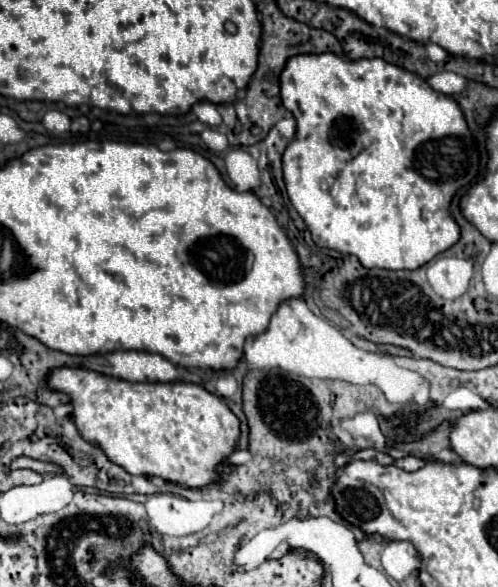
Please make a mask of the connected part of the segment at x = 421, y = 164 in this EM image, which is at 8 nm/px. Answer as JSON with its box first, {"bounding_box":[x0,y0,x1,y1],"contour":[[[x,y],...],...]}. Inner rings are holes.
{"bounding_box":[279,53,481,269],"contour":[[[305,53],[305,55],[289,57],[279,75],[279,85],[281,85],[281,101],[293,113],[295,123],[297,123],[295,137],[289,141],[289,145],[283,153],[283,181],[285,181],[285,189],[287,189],[291,205],[303,217],[317,247],[335,249],[339,253],[355,255],[361,261],[361,265],[367,269],[373,269],[373,267],[417,269],[459,241],[459,225],[449,215],[449,203],[451,203],[453,195],[457,193],[457,189],[465,187],[479,175],[481,165],[479,165],[479,151],[473,145],[473,137],[467,129],[463,113],[451,97],[447,97],[445,93],[435,93],[435,89],[431,89],[427,85],[427,81],[423,81],[419,75],[415,75],[407,69],[401,69],[397,65],[391,65],[379,57],[351,61],[351,59],[339,57],[335,53],[319,53],[319,55]],[[347,135],[355,135],[357,139],[361,139],[361,151],[349,161],[343,157],[343,155],[347,155]]]}

